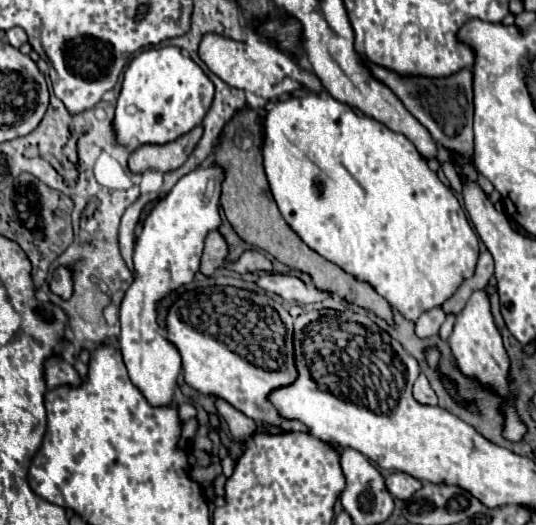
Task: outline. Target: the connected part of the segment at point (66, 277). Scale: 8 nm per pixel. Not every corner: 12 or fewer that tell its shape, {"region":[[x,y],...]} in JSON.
{"region":[[59,266],[49,288],[59,298],[73,294],[73,270]]}

